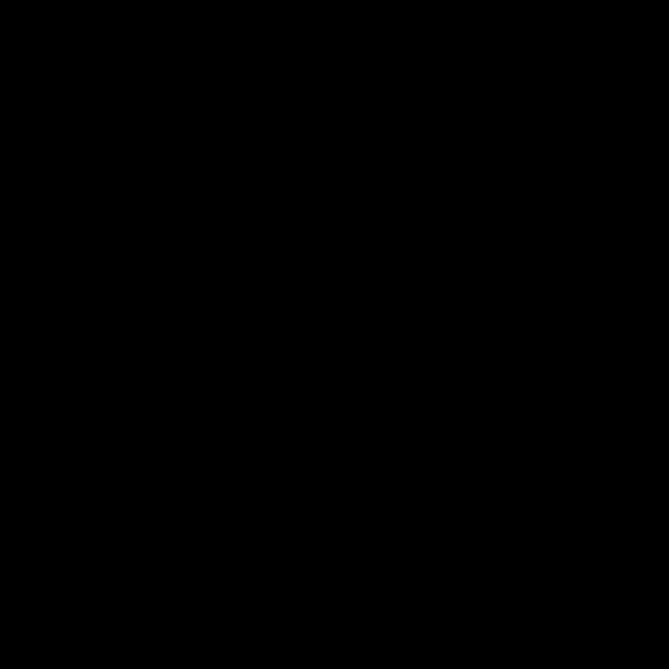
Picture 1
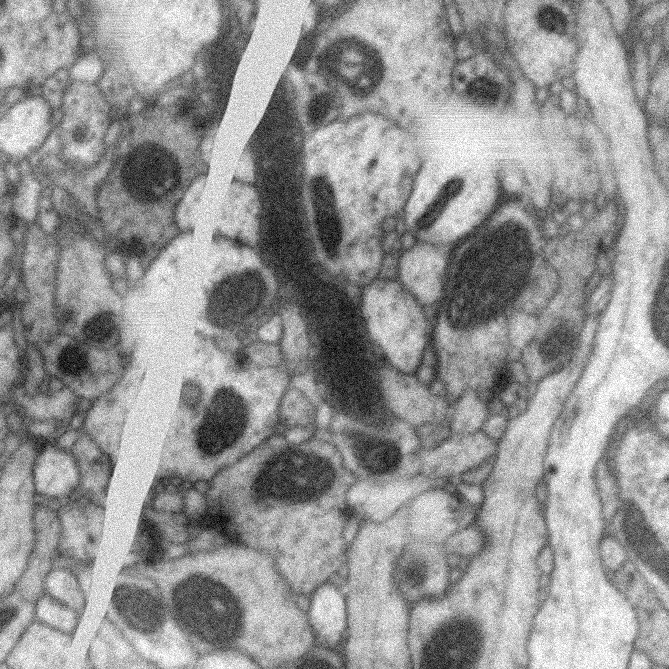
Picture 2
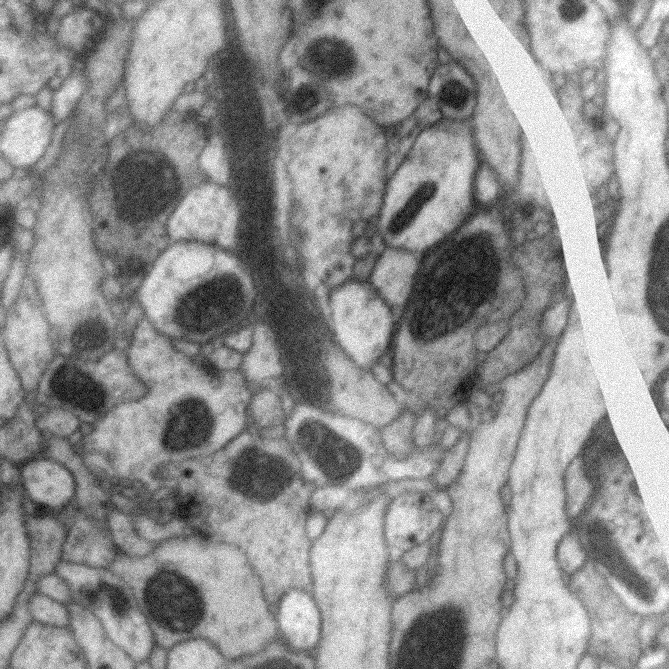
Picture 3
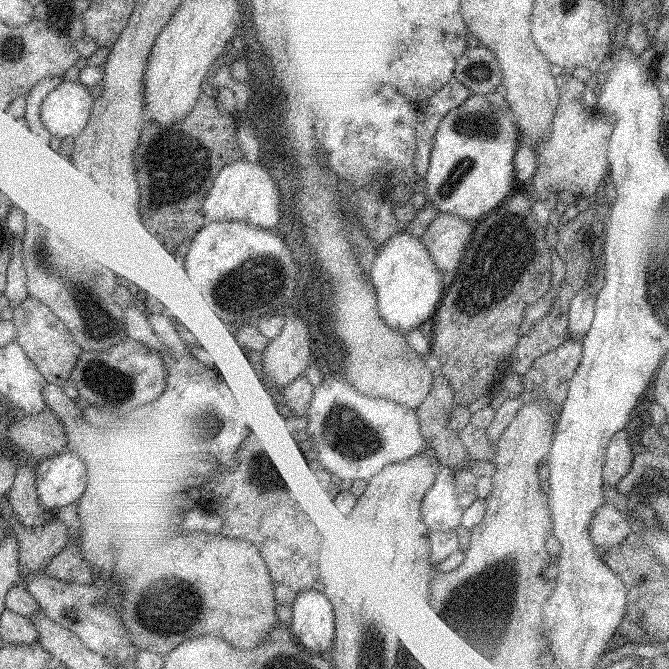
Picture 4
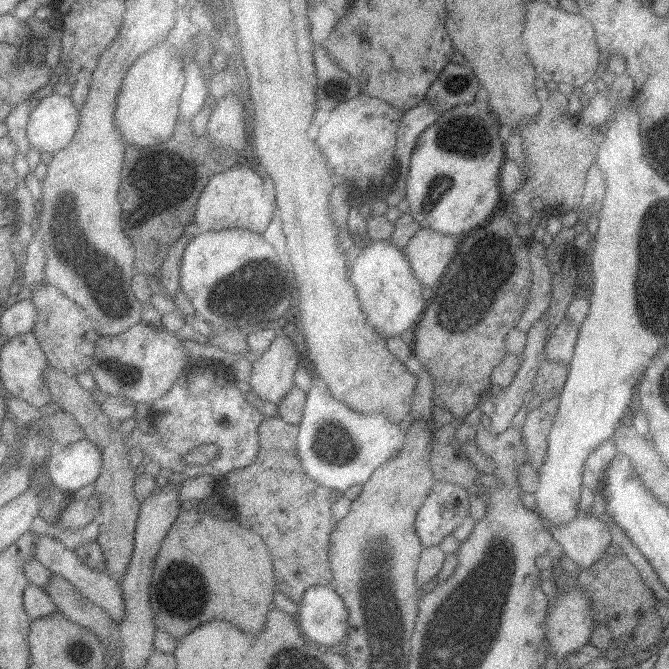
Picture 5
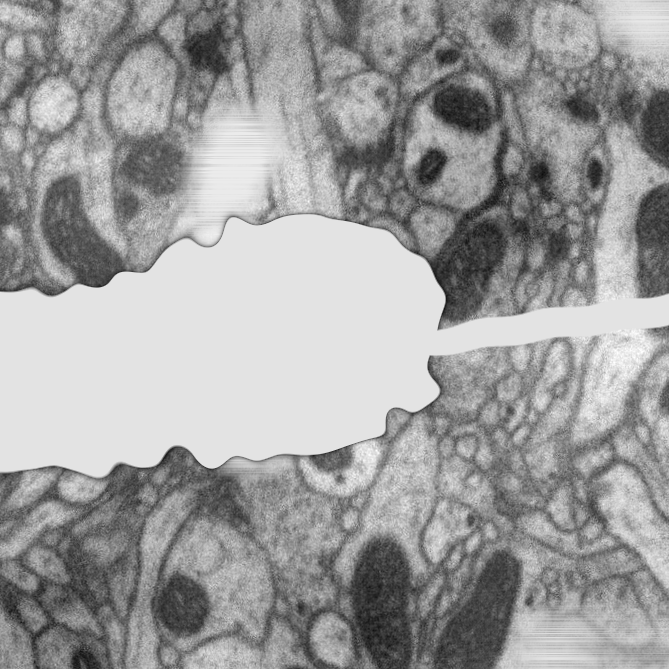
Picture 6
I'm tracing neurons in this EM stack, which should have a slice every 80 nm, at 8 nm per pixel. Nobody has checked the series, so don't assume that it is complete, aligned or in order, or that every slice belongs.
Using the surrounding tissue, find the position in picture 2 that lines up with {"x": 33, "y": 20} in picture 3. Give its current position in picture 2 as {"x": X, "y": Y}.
{"x": 36, "y": 11}

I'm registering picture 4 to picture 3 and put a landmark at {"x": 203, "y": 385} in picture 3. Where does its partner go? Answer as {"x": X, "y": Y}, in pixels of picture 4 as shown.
{"x": 215, "y": 384}

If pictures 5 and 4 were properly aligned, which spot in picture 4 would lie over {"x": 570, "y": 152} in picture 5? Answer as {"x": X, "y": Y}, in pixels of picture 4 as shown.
{"x": 585, "y": 138}

